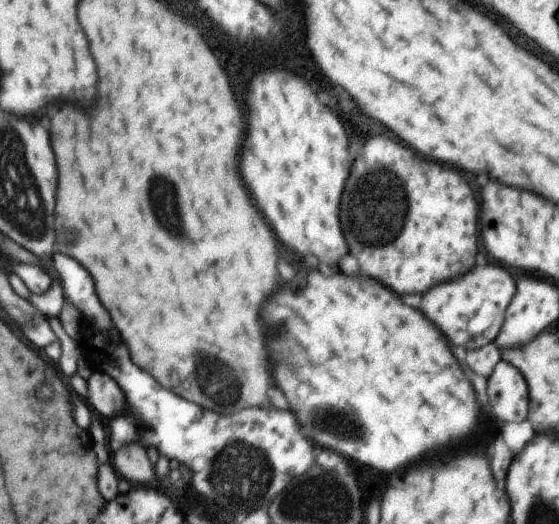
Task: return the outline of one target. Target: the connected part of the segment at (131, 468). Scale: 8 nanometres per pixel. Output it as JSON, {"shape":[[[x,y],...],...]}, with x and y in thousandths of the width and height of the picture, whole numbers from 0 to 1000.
{"shape":[[[247,847],[225,851],[200,870],[204,870],[200,884],[206,897],[215,901],[215,908],[234,924],[265,927],[268,920],[279,916],[275,885],[268,882],[265,863],[254,851],[247,851]]]}

